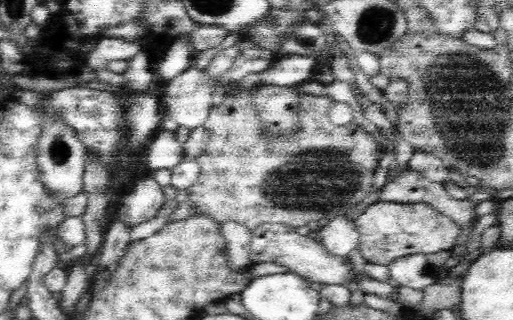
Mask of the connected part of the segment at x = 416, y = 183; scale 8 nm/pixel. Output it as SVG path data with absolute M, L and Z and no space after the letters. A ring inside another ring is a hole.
M410 169L387 182L382 187L377 200L397 203L427 203L439 213L449 216L454 223L460 226L460 229L471 230L475 225L472 223L474 208L485 200L485 196L480 191L458 201L447 193L442 183L427 179L421 172Z

